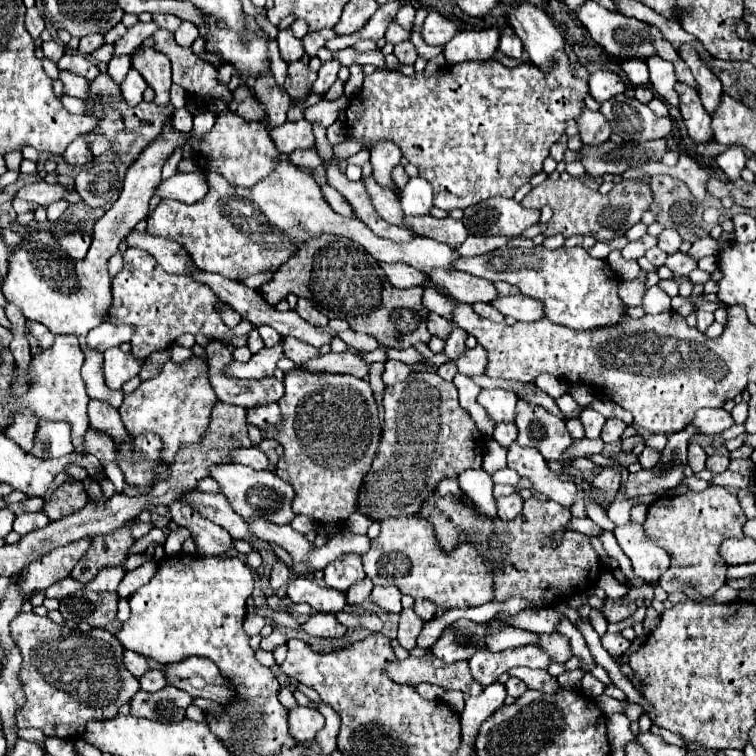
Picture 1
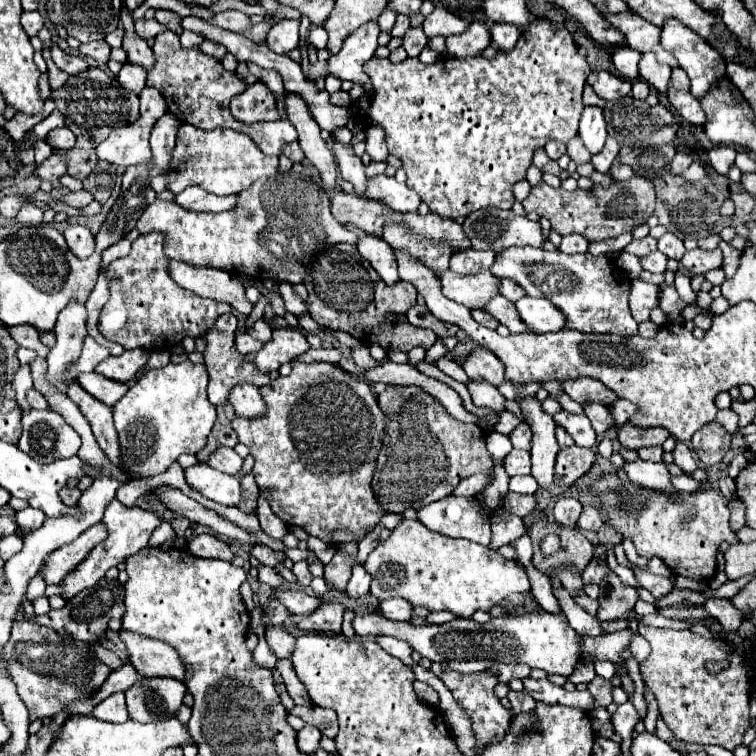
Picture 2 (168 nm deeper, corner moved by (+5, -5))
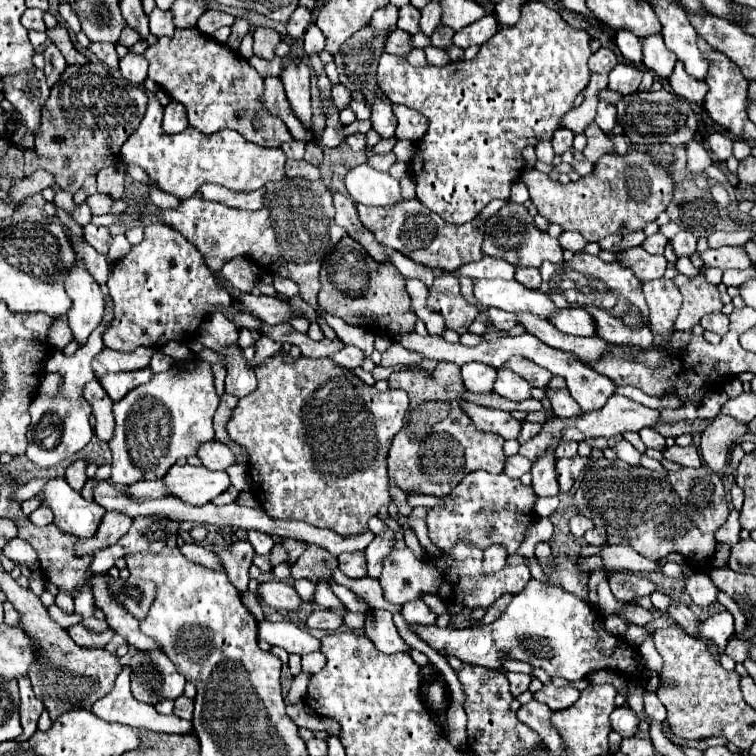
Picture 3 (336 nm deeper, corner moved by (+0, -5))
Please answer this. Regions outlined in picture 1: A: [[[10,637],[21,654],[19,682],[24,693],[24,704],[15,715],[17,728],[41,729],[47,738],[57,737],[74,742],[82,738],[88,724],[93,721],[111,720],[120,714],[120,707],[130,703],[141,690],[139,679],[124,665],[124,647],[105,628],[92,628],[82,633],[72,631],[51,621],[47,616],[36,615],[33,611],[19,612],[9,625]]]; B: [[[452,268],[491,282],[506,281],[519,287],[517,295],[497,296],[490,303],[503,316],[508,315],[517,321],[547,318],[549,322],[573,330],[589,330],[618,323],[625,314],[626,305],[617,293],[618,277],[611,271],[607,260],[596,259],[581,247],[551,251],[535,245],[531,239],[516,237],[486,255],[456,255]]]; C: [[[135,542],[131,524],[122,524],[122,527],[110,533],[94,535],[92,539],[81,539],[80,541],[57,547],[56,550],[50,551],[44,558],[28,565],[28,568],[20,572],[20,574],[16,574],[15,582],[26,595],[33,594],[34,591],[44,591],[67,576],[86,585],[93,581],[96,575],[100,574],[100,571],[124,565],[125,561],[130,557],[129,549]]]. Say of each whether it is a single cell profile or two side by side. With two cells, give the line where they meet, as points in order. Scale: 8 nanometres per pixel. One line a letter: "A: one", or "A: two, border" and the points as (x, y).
A: one
B: two, border (519, 292), (535, 298), (541, 304), (541, 313), (544, 317)
C: two, border (91, 539), (85, 552), (76, 561), (68, 575)

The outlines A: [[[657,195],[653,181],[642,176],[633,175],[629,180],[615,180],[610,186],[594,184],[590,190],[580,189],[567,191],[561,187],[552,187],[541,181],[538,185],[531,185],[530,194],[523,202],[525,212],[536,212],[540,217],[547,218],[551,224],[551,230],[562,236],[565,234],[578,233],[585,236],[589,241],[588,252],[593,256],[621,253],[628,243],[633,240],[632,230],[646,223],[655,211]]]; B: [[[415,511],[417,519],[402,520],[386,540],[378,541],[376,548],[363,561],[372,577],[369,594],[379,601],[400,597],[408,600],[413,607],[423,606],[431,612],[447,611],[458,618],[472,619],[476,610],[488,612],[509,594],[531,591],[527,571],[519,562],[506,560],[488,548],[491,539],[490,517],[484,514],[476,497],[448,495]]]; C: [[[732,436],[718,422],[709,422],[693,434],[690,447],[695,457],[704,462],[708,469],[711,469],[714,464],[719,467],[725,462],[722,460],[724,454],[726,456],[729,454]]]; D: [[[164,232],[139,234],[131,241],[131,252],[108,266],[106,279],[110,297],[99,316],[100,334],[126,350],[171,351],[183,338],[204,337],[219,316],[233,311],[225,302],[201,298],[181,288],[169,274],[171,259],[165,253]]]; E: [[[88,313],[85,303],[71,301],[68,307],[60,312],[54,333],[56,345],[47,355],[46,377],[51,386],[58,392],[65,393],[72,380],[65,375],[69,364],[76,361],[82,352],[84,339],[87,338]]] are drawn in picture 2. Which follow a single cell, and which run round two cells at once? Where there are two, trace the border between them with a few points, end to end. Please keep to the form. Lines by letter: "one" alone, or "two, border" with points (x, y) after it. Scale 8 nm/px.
A: two, border (631, 233), (626, 231), (614, 237), (607, 237), (589, 243)
B: two, border (416, 519), (419, 519), (433, 531), (443, 535), (469, 539), (487, 546)
C: one
D: one
E: one

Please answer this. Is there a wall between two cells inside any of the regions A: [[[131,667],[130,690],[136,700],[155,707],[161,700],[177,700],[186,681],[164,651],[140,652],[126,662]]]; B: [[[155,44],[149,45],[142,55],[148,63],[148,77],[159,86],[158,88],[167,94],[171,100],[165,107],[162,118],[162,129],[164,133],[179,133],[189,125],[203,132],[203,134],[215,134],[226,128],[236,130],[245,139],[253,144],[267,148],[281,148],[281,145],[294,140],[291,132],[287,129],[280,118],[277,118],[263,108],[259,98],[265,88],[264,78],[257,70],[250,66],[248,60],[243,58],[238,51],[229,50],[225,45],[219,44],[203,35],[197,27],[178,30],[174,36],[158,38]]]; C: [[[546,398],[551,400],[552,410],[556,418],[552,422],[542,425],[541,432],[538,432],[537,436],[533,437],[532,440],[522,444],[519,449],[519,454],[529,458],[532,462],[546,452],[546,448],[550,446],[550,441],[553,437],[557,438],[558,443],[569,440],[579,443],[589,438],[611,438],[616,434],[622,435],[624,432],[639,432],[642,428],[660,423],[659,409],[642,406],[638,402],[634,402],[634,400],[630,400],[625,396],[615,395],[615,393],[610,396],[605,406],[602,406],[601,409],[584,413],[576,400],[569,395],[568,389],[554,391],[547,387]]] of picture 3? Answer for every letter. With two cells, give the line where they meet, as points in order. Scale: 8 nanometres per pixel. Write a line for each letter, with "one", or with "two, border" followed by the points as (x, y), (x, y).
A: one
B: two, border (171, 100), (178, 101), (184, 107), (189, 124)
C: two, border (584, 413), (576, 417), (556, 417)

